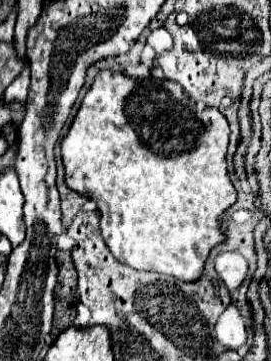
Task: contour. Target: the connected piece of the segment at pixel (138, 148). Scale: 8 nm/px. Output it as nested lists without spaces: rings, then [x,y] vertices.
[[[99,70],[93,84],[89,86],[75,118],[73,124],[67,132],[67,136],[61,142],[61,158],[63,158],[63,166],[65,166],[65,182],[73,192],[79,192],[87,198],[93,198],[97,202],[97,208],[101,212],[101,232],[103,238],[109,246],[109,250],[113,252],[113,256],[125,264],[129,264],[131,268],[141,268],[141,270],[151,270],[151,272],[161,272],[161,274],[169,274],[175,276],[179,280],[187,280],[193,282],[201,276],[203,272],[203,264],[211,252],[211,248],[215,248],[217,244],[221,244],[225,240],[225,234],[221,230],[221,216],[223,212],[235,202],[237,194],[235,188],[227,176],[227,162],[225,162],[225,154],[227,154],[227,144],[229,144],[229,124],[227,118],[217,110],[217,108],[197,108],[195,102],[191,102],[185,94],[183,88],[179,88],[179,84],[175,84],[173,80],[163,80],[163,82],[155,82],[155,78],[143,78],[139,82],[139,78],[131,78],[125,76],[121,72],[113,72],[113,70]]]

